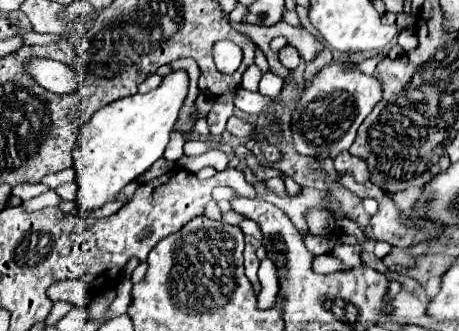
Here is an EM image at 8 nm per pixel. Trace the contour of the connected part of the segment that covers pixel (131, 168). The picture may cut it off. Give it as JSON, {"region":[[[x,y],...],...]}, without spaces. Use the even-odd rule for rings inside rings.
{"region":[[[186,69],[172,71],[162,77],[160,87],[146,95],[132,95],[112,101],[98,109],[92,119],[82,125],[76,149],[74,149],[74,171],[78,183],[78,207],[88,213],[114,201],[116,193],[142,175],[158,157],[162,157],[170,131],[176,125],[180,109],[188,95],[188,73]]]}

